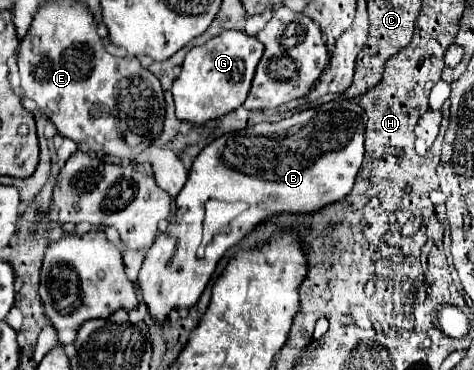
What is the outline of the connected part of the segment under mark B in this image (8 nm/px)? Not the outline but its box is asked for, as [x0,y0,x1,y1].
[139,97,367,321]

